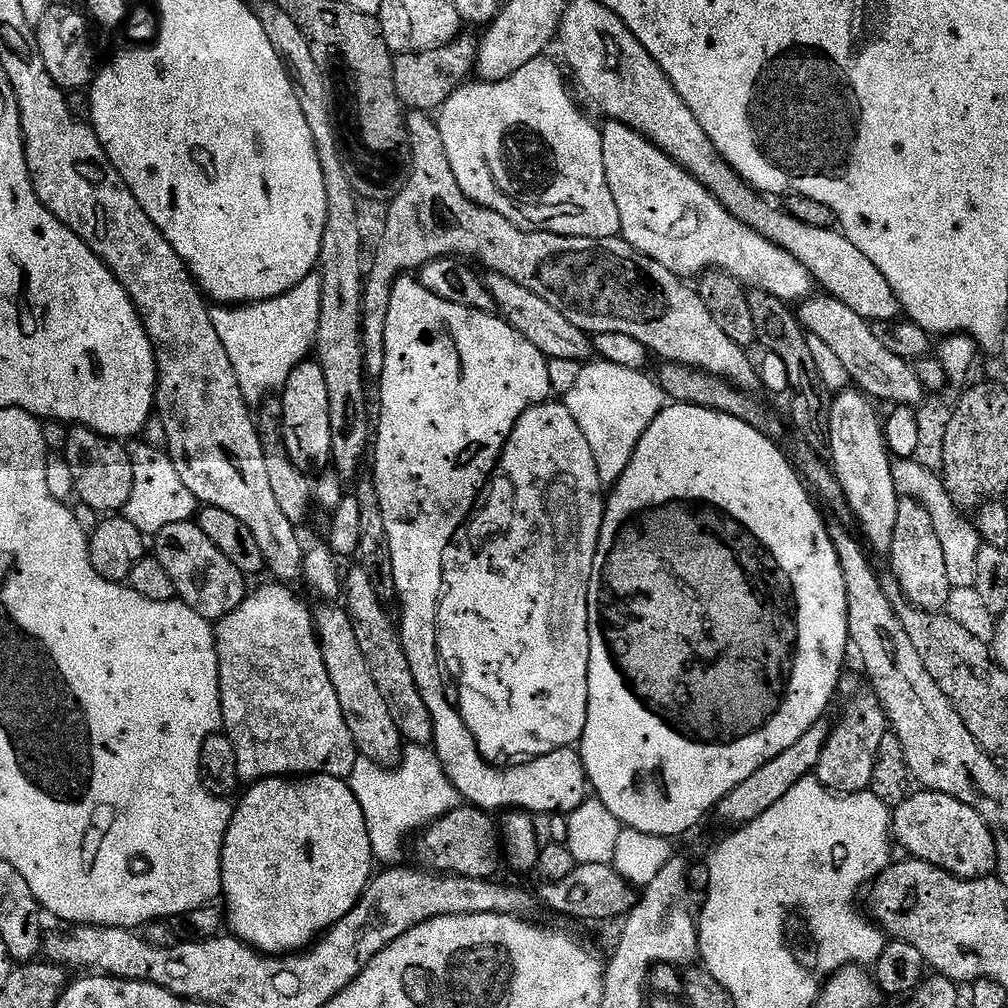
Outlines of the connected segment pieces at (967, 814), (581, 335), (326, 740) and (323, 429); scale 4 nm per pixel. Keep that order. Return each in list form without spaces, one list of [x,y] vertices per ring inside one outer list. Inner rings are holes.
[[[916,790],[908,799],[891,809],[892,835],[895,843],[905,848],[907,855],[913,860],[925,860],[927,864],[938,866],[963,880],[980,880],[983,876],[993,875],[997,871],[996,843],[992,831],[986,826],[984,819],[966,802],[958,802],[958,798],[950,798],[950,794]]]
[[[491,271],[484,276],[484,287],[492,293],[495,307],[504,321],[510,326],[514,326],[518,330],[518,334],[522,334],[522,338],[526,338],[526,342],[534,342],[534,346],[538,346],[540,353],[547,356],[549,360],[570,358],[588,362],[593,359],[593,337],[589,333],[583,332],[578,326],[574,326],[574,322],[570,322],[570,318],[566,318],[566,314],[562,314],[562,310],[554,310],[554,306],[550,306],[550,302],[546,302],[546,298],[538,298],[538,294],[534,294],[534,290],[530,290],[526,286],[518,286],[518,282],[514,282],[514,278],[506,278],[502,274]]]
[[[271,582],[256,593],[245,595],[244,601],[230,614],[223,616],[215,625],[216,649],[218,650],[218,674],[220,675],[220,705],[222,706],[222,728],[228,741],[234,746],[234,754],[238,754],[238,774],[241,781],[255,782],[269,780],[272,776],[299,778],[301,776],[351,776],[358,753],[356,743],[350,734],[350,726],[346,726],[346,718],[342,714],[342,706],[338,702],[338,694],[334,694],[334,686],[330,683],[330,674],[326,674],[326,662],[322,662],[320,643],[316,641],[316,625],[314,612],[307,608],[284,582]]]
[[[315,362],[299,364],[284,384],[282,399],[284,402],[282,423],[288,457],[292,459],[294,466],[298,466],[298,470],[303,472],[317,474],[323,471],[332,461],[332,451],[330,450],[330,397],[326,394],[326,377],[322,374],[322,366]]]

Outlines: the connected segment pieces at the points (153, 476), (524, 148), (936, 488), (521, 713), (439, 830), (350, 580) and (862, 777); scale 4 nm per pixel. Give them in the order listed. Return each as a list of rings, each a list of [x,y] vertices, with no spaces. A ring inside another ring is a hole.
[[[148,444],[131,445],[132,465],[134,466],[134,488],[130,500],[122,510],[138,530],[145,534],[155,534],[170,522],[192,520],[198,512],[198,501],[190,490],[184,488],[178,470],[163,447],[151,448]]]
[[[548,59],[526,62],[505,80],[465,83],[442,105],[438,123],[450,170],[454,170],[458,186],[476,204],[510,218],[519,228],[582,238],[620,236],[618,206],[606,182],[606,166],[602,162],[601,129],[584,117],[568,93],[559,66]]]
[[[900,458],[893,463],[894,486],[901,497],[914,499],[922,506],[926,506],[926,510],[930,510],[934,530],[938,533],[938,542],[942,542],[942,554],[946,557],[946,578],[950,578],[953,589],[971,589],[976,582],[976,563],[978,562],[978,550],[982,543],[980,533],[977,532],[975,523],[971,519],[967,520],[964,517],[967,515],[952,501],[952,496],[946,490],[941,473],[939,471],[931,472],[926,465],[919,464],[918,461],[919,459],[916,458]]]
[[[545,402],[527,408],[518,418],[510,438],[503,448],[500,461],[508,464],[509,471],[518,478],[516,488],[520,491],[520,512],[516,512],[514,526],[505,532],[490,532],[479,535],[478,542],[470,542],[472,534],[464,527],[459,528],[454,538],[446,546],[444,561],[450,566],[448,574],[448,596],[445,596],[441,609],[440,647],[448,667],[456,673],[456,684],[461,685],[462,692],[468,688],[476,688],[476,692],[484,692],[496,708],[500,708],[500,716],[504,720],[468,720],[472,728],[476,728],[476,736],[480,736],[480,748],[488,752],[488,756],[504,756],[504,752],[539,752],[547,751],[551,746],[565,744],[568,740],[579,743],[586,728],[586,714],[589,712],[589,670],[590,670],[590,630],[588,629],[588,583],[594,566],[594,558],[600,541],[600,531],[604,521],[604,505],[606,488],[598,478],[598,466],[594,466],[594,454],[590,454],[590,442],[586,442],[586,434],[578,430],[578,422],[574,422],[574,414],[562,402]]]
[[[461,806],[419,833],[416,848],[424,856],[436,856],[435,871],[450,876],[491,880],[502,868],[502,839],[498,824],[482,808]]]
[[[353,566],[342,580],[342,596],[348,599],[346,611],[352,619],[354,634],[358,637],[358,647],[366,658],[366,666],[378,686],[378,691],[386,698],[390,706],[390,718],[398,726],[401,736],[408,744],[433,743],[436,731],[430,718],[430,710],[416,685],[414,670],[410,670],[410,658],[406,658],[404,644],[400,641],[400,630],[395,619],[388,617],[389,609],[378,598],[370,574],[359,566]]]
[[[845,674],[840,677],[839,695],[852,697],[845,702],[840,721],[831,725],[828,741],[822,750],[822,758],[818,758],[818,766],[814,773],[824,788],[837,794],[866,792],[871,789],[874,758],[878,758],[878,746],[882,743],[884,735],[890,731],[888,718],[879,698],[868,690],[860,692],[861,677],[857,676]]]

